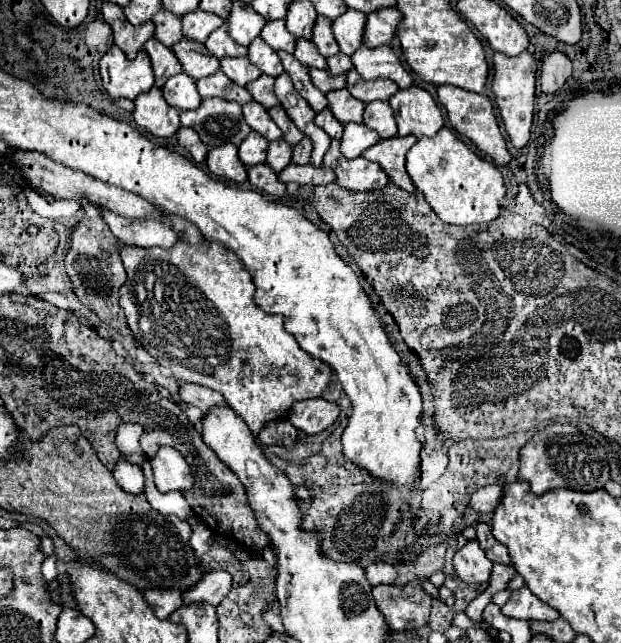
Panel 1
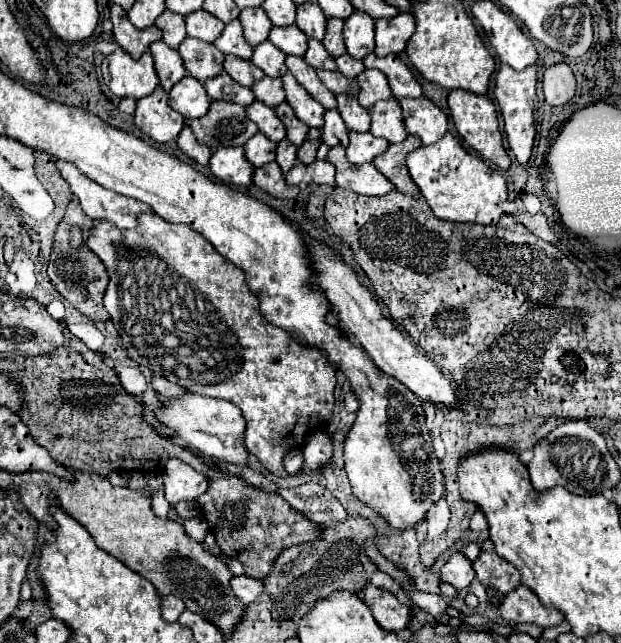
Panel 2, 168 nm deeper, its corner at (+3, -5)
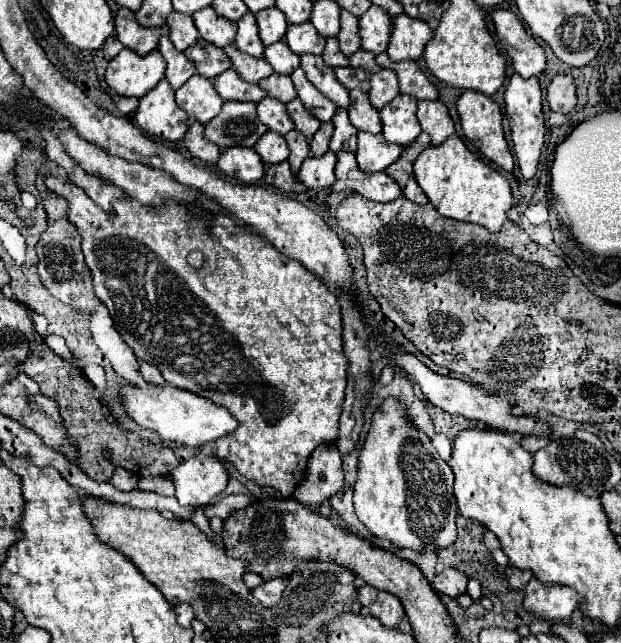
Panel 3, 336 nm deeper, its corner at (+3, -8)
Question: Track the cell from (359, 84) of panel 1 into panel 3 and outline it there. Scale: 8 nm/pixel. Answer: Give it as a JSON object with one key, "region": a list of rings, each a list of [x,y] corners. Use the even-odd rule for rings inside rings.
{"region":[[[381,69],[371,75],[371,91],[369,99],[375,109],[383,109],[387,103],[391,103],[399,95],[399,81],[395,71]]]}

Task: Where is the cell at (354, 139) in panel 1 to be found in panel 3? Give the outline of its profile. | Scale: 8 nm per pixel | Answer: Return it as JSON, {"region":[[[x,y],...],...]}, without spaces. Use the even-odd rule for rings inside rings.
{"region":[[[359,131],[359,149],[355,155],[361,171],[377,173],[377,171],[385,171],[391,163],[395,163],[403,153],[403,149],[405,149],[403,145],[387,143],[383,135]]]}

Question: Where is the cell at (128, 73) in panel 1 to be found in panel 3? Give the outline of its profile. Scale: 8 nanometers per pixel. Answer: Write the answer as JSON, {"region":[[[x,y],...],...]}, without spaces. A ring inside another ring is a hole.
{"region":[[[125,47],[115,59],[111,59],[105,81],[115,93],[139,99],[165,77],[165,69],[167,61],[157,49],[141,57]]]}

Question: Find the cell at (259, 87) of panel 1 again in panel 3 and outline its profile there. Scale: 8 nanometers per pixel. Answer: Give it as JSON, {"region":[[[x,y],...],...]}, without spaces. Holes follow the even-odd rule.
{"region":[[[273,73],[273,75],[269,75],[267,79],[263,79],[263,83],[259,83],[259,87],[263,87],[269,97],[277,97],[277,99],[281,99],[283,103],[289,103],[291,99],[297,97],[295,85],[293,85],[291,77],[287,77],[287,75]]]}

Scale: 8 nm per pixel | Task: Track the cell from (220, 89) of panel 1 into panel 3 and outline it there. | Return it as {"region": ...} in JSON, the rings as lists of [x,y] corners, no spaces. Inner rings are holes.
{"region":[[[233,67],[227,69],[225,73],[221,73],[219,77],[215,77],[213,85],[225,101],[255,101],[255,103],[259,103],[261,99],[267,97],[267,91],[263,91],[255,83],[243,83],[243,79],[239,79],[239,73]]]}

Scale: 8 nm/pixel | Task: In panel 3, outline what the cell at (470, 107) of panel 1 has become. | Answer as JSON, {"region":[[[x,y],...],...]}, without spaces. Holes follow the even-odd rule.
{"region":[[[463,91],[461,99],[457,101],[457,109],[459,109],[459,117],[461,117],[461,127],[465,137],[475,143],[479,147],[479,151],[491,159],[497,167],[505,169],[505,171],[513,171],[513,157],[509,151],[509,145],[505,141],[505,133],[503,133],[503,115],[501,115],[501,107],[499,103],[495,103],[493,99],[489,99],[487,95],[479,93],[479,91]]]}

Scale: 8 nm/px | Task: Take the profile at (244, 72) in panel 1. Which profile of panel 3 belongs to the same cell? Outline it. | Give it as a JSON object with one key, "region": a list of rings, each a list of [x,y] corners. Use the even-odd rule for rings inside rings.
{"region":[[[227,45],[223,51],[229,55],[233,67],[239,71],[241,79],[247,83],[259,83],[261,79],[265,79],[267,75],[273,73],[273,67],[265,59],[251,57],[251,55],[239,51],[235,45]]]}

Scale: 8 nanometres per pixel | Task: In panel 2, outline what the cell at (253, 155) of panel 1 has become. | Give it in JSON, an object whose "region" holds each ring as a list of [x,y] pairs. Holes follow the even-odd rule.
{"region":[[[257,132],[253,138],[247,140],[247,144],[243,148],[245,148],[245,158],[255,168],[259,168],[259,166],[265,166],[265,164],[269,164],[269,162],[275,160],[275,148],[277,148],[277,144],[271,142],[265,134]]]}

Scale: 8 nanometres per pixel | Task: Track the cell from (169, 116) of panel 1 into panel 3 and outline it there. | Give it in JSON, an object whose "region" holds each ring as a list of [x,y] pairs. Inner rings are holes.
{"region":[[[161,79],[155,89],[139,99],[135,121],[145,133],[167,141],[183,139],[189,127],[189,117],[175,103],[175,91],[167,79]]]}

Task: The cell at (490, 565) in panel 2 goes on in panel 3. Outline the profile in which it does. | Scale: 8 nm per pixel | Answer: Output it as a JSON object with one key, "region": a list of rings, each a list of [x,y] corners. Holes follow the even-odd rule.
{"region":[[[509,567],[509,569],[505,571],[505,577],[507,577],[507,581],[509,581],[511,587],[515,587],[515,589],[523,589],[523,587],[529,583],[529,579],[533,577],[533,571],[523,571],[523,569]]]}

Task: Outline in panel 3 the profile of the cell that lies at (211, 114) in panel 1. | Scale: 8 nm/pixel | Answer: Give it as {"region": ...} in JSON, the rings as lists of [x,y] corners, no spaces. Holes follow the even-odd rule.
{"region":[[[225,101],[221,113],[205,125],[205,137],[221,149],[235,145],[253,147],[267,131],[255,107],[257,105],[251,101]]]}

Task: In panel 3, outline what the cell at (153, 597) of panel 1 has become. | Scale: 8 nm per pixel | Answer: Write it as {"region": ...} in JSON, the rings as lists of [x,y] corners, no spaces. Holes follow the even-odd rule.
{"region":[[[177,605],[175,607],[175,613],[177,613],[177,623],[181,627],[191,627],[191,621],[195,619],[195,613],[193,613],[193,607],[191,605]]]}

